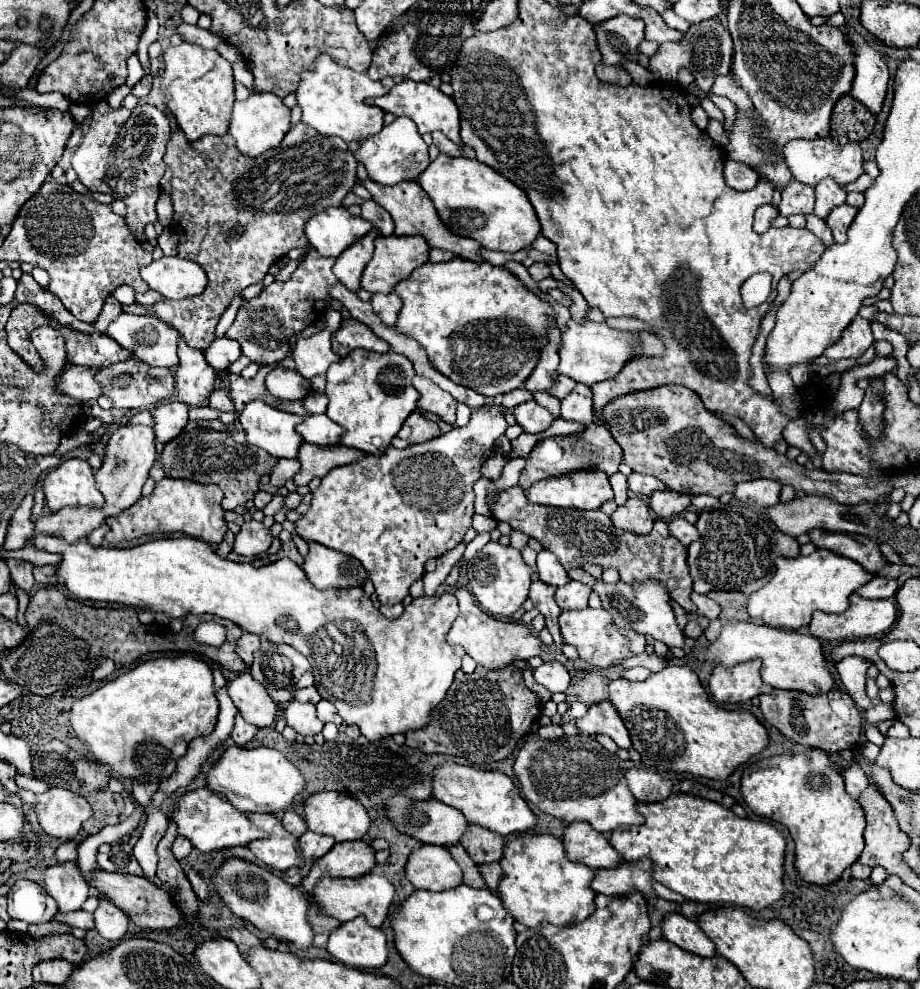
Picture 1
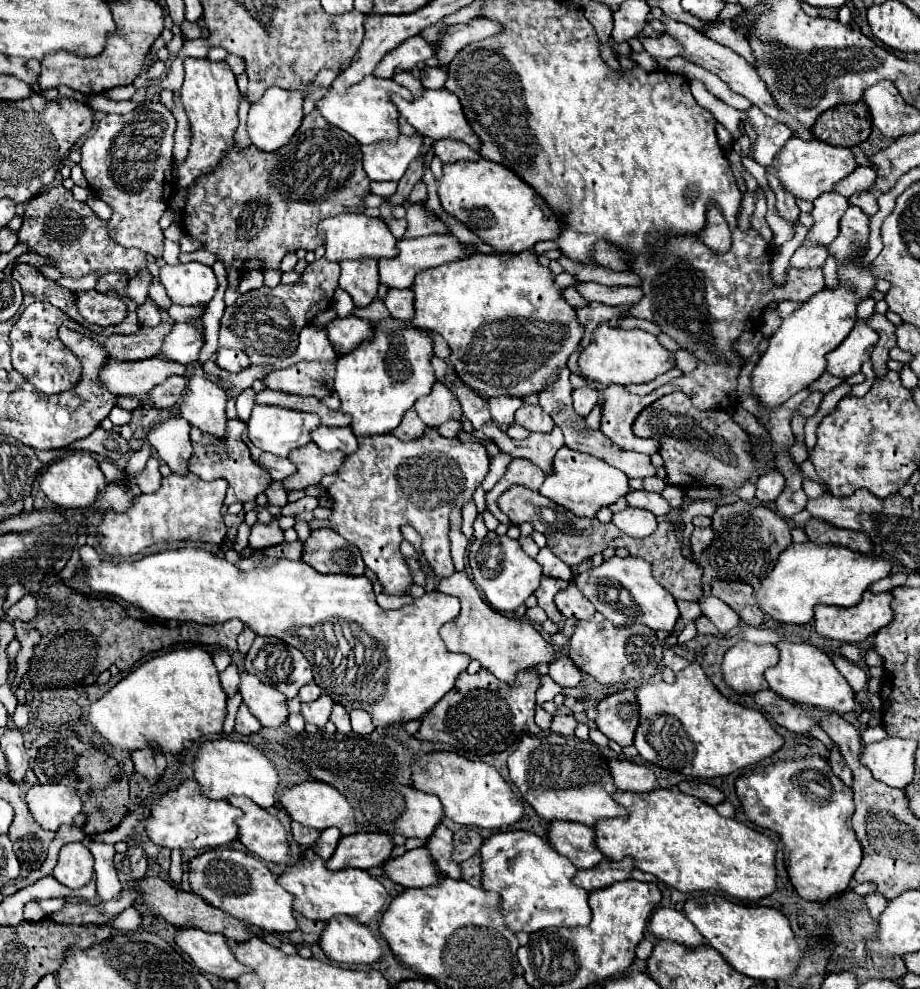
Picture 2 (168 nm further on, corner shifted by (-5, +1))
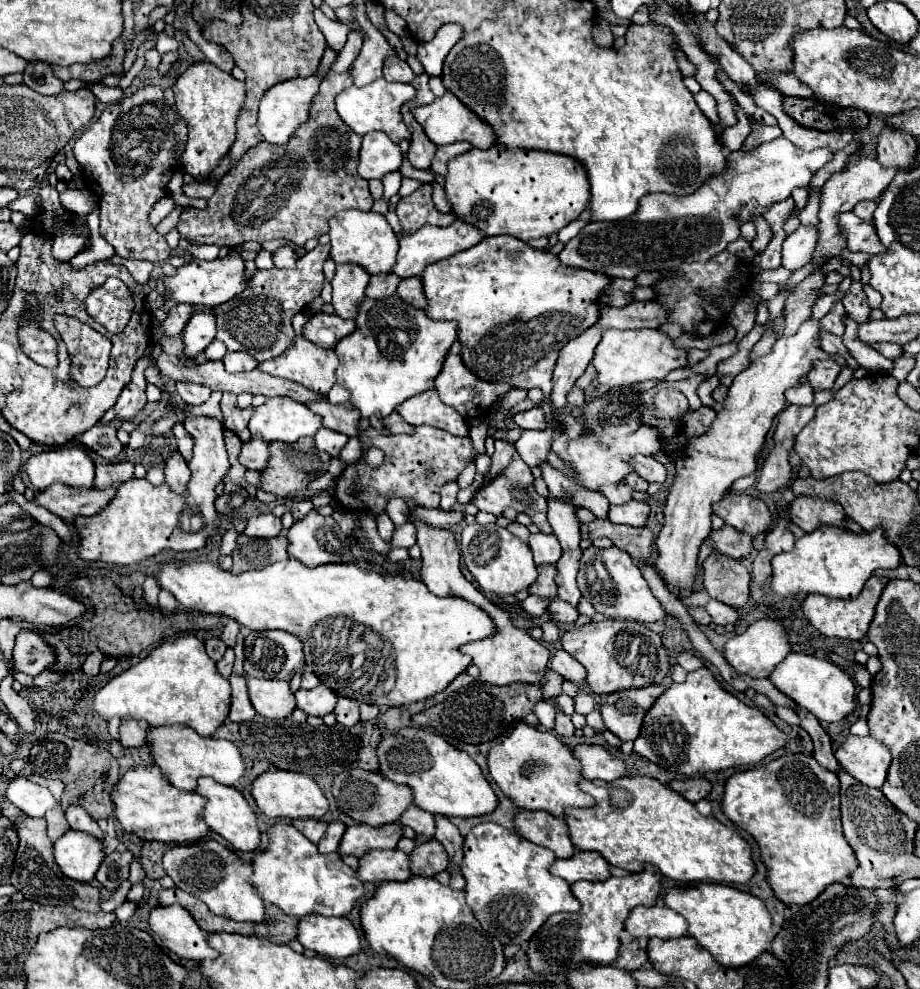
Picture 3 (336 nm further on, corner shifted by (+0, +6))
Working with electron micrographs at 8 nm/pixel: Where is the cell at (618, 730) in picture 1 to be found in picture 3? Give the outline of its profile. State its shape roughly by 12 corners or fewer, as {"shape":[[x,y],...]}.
{"shape":[[664,684],[608,694],[600,706],[606,728],[636,740]]}

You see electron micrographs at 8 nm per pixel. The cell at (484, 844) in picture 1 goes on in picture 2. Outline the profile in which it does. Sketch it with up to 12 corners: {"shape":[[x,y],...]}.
{"shape":[[477,829],[455,833],[455,861],[465,861],[481,851],[483,837]]}

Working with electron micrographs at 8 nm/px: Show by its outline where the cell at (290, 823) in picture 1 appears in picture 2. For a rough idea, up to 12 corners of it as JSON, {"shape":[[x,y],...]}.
{"shape":[[291,821],[291,835],[301,847],[315,843],[319,831]]}

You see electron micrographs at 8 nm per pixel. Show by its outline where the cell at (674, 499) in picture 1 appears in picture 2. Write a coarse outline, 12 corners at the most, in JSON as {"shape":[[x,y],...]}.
{"shape":[[629,491],[627,503],[651,513],[667,515],[673,507],[649,491]]}

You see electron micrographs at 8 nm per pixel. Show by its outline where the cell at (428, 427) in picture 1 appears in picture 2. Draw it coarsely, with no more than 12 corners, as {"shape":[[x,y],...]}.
{"shape":[[415,409],[405,413],[393,435],[401,441],[421,437],[427,427]]}

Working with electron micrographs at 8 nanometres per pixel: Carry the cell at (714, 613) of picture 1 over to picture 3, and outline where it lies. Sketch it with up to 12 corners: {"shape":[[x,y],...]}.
{"shape":[[710,600],[706,610],[714,624],[734,624],[738,612],[732,606]]}

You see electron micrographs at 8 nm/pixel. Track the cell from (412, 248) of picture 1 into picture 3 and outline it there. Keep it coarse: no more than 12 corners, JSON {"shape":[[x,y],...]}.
{"shape":[[454,220],[400,238],[394,274],[422,276],[428,264],[482,242],[484,232]]}

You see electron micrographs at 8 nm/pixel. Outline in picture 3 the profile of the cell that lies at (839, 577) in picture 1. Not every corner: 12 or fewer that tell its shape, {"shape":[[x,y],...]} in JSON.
{"shape":[[826,524],[772,558],[770,588],[856,598],[896,568],[884,528]]}

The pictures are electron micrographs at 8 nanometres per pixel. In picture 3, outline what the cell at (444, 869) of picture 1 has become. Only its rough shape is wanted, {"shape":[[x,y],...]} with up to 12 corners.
{"shape":[[372,850],[358,860],[356,876],[374,884],[412,876],[408,854]]}

